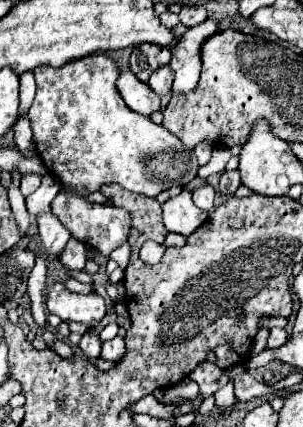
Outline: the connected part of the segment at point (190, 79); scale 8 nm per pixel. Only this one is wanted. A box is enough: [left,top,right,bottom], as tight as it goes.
[169,18,219,94]

